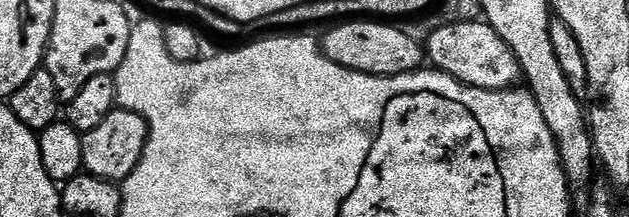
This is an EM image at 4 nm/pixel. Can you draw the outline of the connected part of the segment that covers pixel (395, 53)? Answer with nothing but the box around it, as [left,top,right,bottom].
[322,19,426,77]

